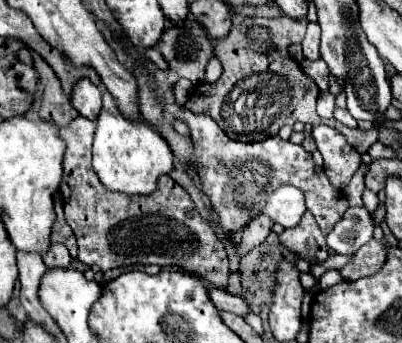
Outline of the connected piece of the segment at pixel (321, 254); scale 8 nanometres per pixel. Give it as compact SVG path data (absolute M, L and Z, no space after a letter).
M305 212L295 228L283 230L279 234L279 242L283 248L307 260L309 264L319 264L329 258L329 246L325 242L325 234L319 230L319 224L315 222L311 212Z

